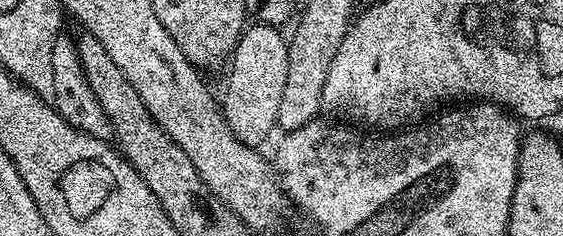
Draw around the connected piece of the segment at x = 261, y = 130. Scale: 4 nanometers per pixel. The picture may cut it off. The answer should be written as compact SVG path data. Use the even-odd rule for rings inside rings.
M251 23L238 39L234 55L229 61L230 77L226 80L226 93L220 96L222 113L226 115L232 134L245 144L262 146L266 135L275 131L280 110L280 98L284 94L284 81L288 79L287 37L281 36L272 24Z

